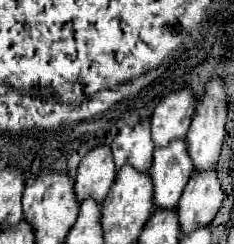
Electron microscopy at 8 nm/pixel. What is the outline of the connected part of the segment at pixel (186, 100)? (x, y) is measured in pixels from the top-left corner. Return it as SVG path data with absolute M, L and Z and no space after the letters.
M190 89L170 93L154 109L152 115L152 141L156 147L166 147L172 139L186 137L194 115L194 97Z

